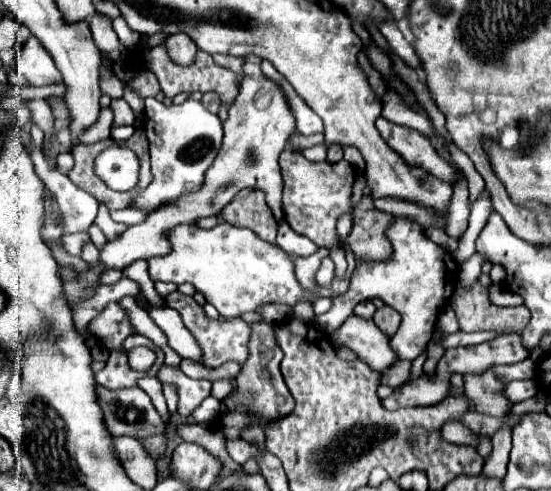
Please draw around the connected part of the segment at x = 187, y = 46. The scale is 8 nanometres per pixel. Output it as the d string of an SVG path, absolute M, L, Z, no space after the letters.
M177 33L177 35L169 35L165 39L165 49L167 49L167 55L173 57L173 63L181 65L181 67L187 67L187 65L193 65L195 63L195 56L197 53L197 46L187 35L183 33Z

